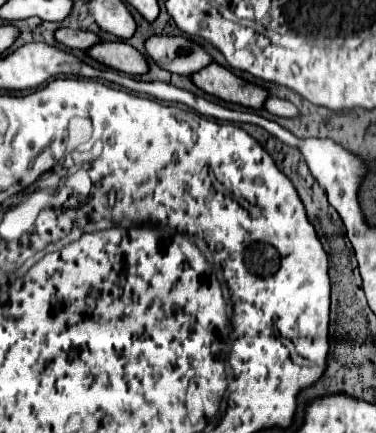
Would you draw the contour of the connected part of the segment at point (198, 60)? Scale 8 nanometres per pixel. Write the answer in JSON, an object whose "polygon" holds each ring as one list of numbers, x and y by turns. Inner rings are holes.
{"polygon":[[155,35,145,43,147,55,165,71,193,75,213,63,213,57,195,39,187,35]]}

